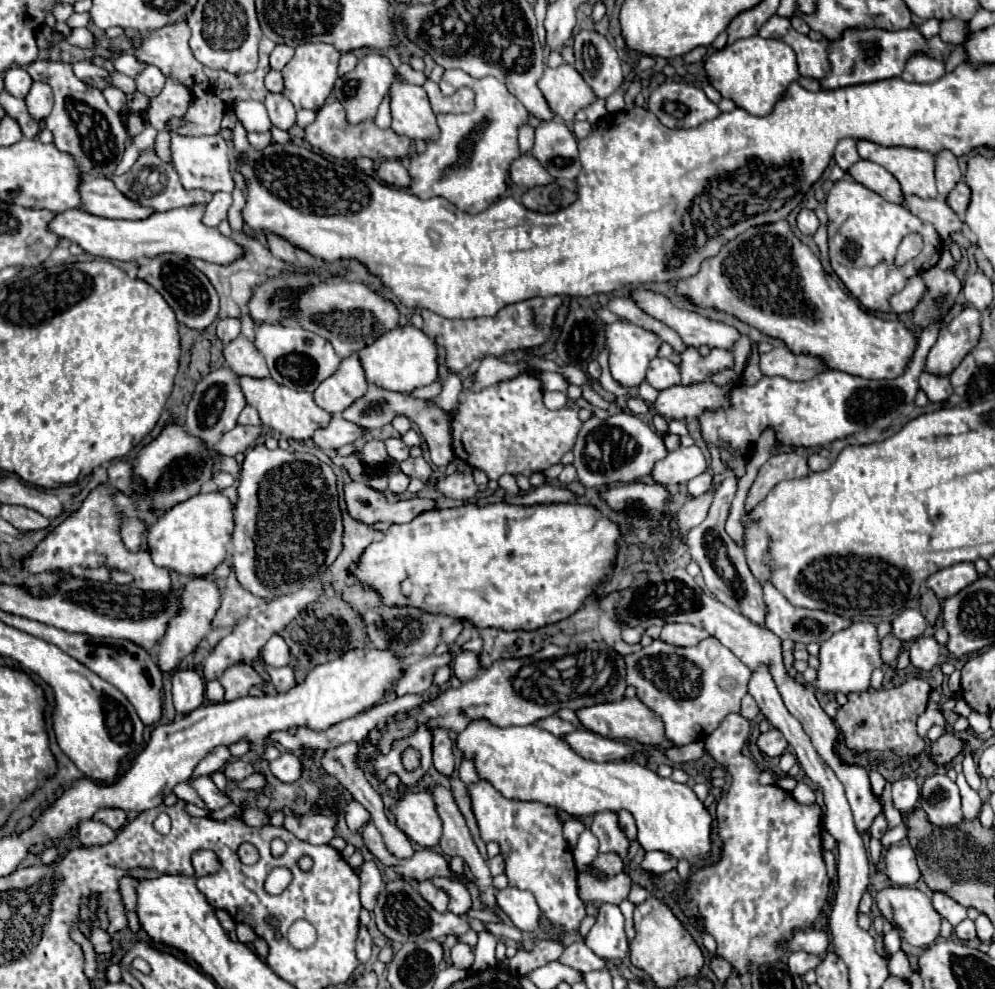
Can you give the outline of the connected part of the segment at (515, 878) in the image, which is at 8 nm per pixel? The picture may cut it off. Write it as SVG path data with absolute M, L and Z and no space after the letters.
M480 778L466 786L472 810L480 828L484 842L496 842L500 854L504 856L506 876L510 886L528 890L538 900L542 918L546 918L558 936L576 934L580 922L586 916L584 902L578 896L578 884L574 874L578 874L574 856L568 842L562 836L562 820L556 806L546 806L542 802L522 802L508 800L502 796L488 780Z

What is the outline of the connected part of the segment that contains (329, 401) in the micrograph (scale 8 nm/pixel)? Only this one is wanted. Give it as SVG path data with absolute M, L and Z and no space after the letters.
M350 356L344 358L338 370L314 390L314 402L330 414L342 414L354 400L362 398L366 392L368 382L364 378L364 370L358 358Z

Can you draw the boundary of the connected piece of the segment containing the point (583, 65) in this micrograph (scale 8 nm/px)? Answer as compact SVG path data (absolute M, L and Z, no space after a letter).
M580 30L574 38L574 54L576 54L576 64L574 68L580 72L580 76L586 80L586 84L592 88L592 92L596 94L596 102L592 102L588 108L580 110L576 114L576 120L588 120L590 124L596 124L604 118L606 114L606 98L618 90L618 86L622 84L622 66L620 66L620 58L616 54L616 50L608 44L608 40L598 34L596 30Z

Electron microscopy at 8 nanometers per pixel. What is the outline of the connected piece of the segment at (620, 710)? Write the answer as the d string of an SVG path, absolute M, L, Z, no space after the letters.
M638 698L632 700L620 700L620 702L600 702L600 704L592 704L592 706L584 706L576 710L576 716L580 720L580 724L590 730L596 732L600 736L606 738L632 738L638 740L644 746L666 746L670 748L670 742L666 742L662 738L662 722L658 722L658 718L654 718L654 714L650 714L650 710L646 710L646 706L642 706L642 702L638 702Z

